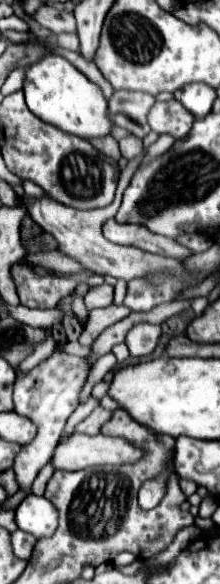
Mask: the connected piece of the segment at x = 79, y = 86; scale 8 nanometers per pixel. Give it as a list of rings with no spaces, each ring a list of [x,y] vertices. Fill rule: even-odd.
[[[48,54],[36,64],[28,66],[22,90],[26,94],[30,112],[64,132],[76,134],[80,138],[90,138],[110,134],[112,130],[112,122],[108,118],[108,102],[104,100],[100,88],[58,54]]]

